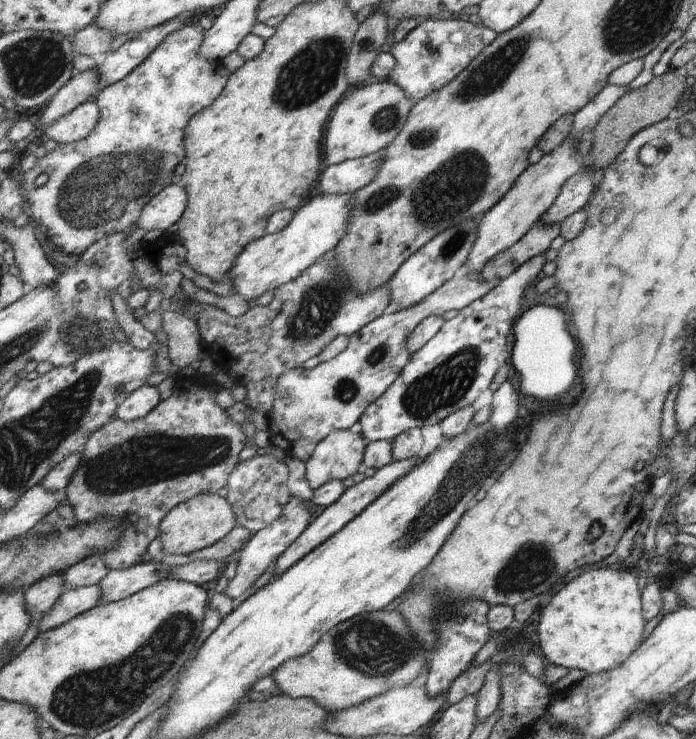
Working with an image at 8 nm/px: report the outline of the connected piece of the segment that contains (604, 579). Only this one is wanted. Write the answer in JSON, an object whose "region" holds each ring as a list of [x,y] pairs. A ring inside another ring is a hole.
{"region":[[[600,566],[597,570],[589,570],[577,575],[571,579],[563,588],[555,593],[550,602],[543,608],[538,624],[533,630],[533,636],[536,640],[538,651],[545,659],[546,662],[552,663],[557,666],[563,666],[568,670],[577,668],[583,670],[589,675],[593,673],[602,673],[603,671],[609,671],[609,668],[622,664],[625,661],[625,656],[634,652],[633,648],[641,642],[641,632],[643,632],[643,618],[641,615],[642,604],[639,604],[639,588],[637,588],[637,582],[635,582],[635,576],[631,576],[630,571],[616,571],[605,566]]]}

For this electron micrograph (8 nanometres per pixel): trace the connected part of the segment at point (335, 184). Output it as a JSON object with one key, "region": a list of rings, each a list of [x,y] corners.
{"region":[[[385,151],[356,159],[349,159],[338,165],[329,165],[320,178],[321,195],[356,193],[369,186],[379,174],[384,163]]]}

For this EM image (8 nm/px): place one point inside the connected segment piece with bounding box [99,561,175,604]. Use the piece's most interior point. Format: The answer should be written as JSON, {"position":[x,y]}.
{"position":[118,584]}

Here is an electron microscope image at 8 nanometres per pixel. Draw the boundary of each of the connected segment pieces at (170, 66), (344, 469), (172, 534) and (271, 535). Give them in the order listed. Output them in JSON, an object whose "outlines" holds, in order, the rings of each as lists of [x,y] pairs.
{"outlines":[[[[197,21],[191,22],[181,30],[174,32],[168,36],[153,54],[142,65],[139,65],[127,78],[119,82],[107,85],[101,92],[98,92],[96,102],[101,110],[101,117],[95,130],[89,137],[82,141],[77,141],[68,145],[57,145],[56,149],[48,152],[43,158],[39,159],[34,167],[23,173],[22,188],[27,196],[26,211],[28,215],[33,217],[33,221],[37,225],[45,226],[48,233],[47,236],[53,245],[63,250],[72,257],[79,258],[91,245],[98,240],[115,233],[127,233],[135,230],[138,226],[138,220],[141,216],[144,206],[153,200],[167,185],[171,185],[171,177],[175,174],[175,168],[183,163],[186,159],[186,128],[190,124],[190,120],[200,111],[211,106],[213,102],[221,96],[226,89],[227,83],[232,75],[230,70],[222,63],[222,61],[212,61],[206,59],[199,52],[203,39],[206,36],[206,30]]],[[[339,429],[324,438],[305,463],[306,480],[314,491],[334,480],[361,472],[365,449],[371,441],[362,433]]],[[[202,494],[171,509],[162,520],[159,540],[161,554],[188,555],[222,541],[238,524],[234,508],[226,497]]],[[[293,495],[286,504],[283,514],[275,522],[267,526],[267,528],[254,533],[251,540],[244,546],[240,561],[238,562],[238,573],[229,583],[225,593],[232,599],[239,598],[241,594],[245,594],[271,568],[271,564],[277,562],[278,558],[309,528],[309,525],[312,523],[311,511],[313,510],[307,501]]]]}

